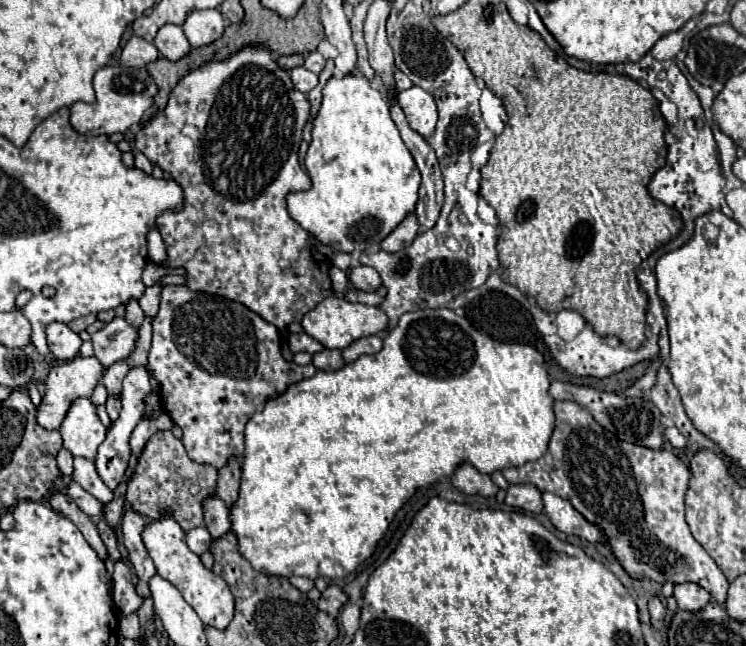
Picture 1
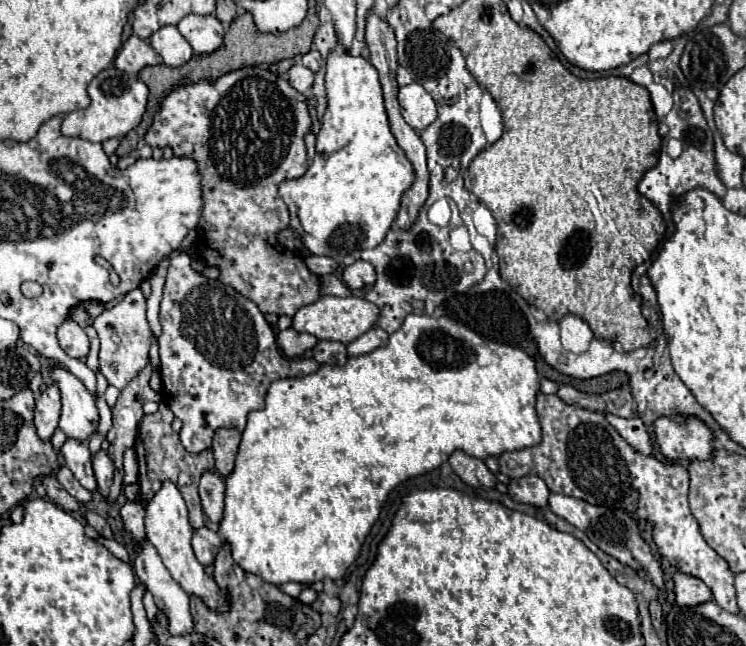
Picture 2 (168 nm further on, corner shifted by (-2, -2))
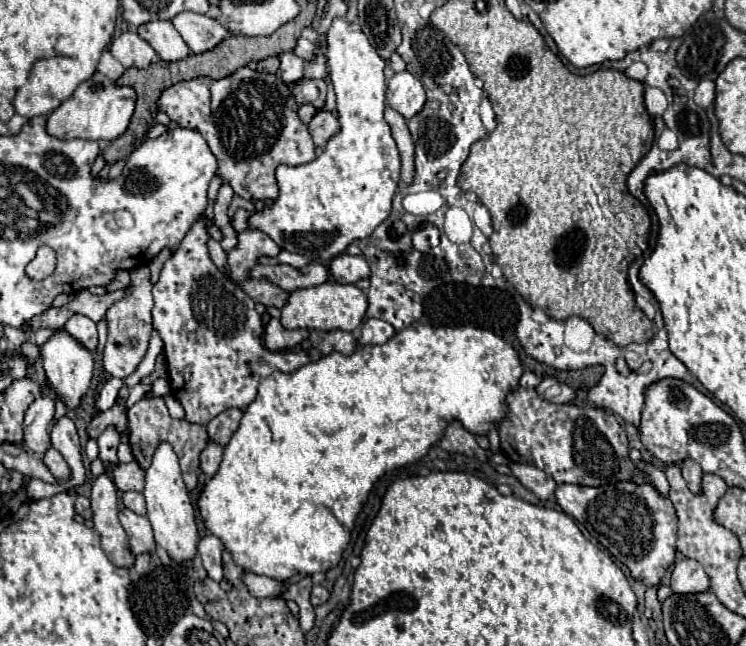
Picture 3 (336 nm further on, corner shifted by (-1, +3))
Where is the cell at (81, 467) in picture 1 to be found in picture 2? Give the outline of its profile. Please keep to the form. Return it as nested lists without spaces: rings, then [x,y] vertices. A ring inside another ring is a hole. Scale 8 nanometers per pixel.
[[[66,439],[60,453],[62,453],[68,469],[80,481],[80,485],[86,487],[88,491],[96,491],[96,479],[94,479],[94,473],[92,473],[92,457],[90,457],[90,451],[88,451],[88,443]]]

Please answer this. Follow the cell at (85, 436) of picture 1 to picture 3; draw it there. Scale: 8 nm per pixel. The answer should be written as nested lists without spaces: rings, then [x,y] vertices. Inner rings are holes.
[[[59,330],[41,346],[41,360],[43,360],[47,380],[57,394],[57,400],[61,400],[69,410],[81,408],[83,398],[89,392],[93,382],[93,370],[95,370],[93,354],[81,348],[81,344],[77,344],[77,340],[73,340],[65,330]]]

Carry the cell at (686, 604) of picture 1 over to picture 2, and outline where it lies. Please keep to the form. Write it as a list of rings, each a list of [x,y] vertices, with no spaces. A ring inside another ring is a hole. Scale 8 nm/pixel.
[[[680,571],[674,575],[674,593],[676,603],[686,607],[694,607],[712,599],[712,591],[706,587],[704,581]]]

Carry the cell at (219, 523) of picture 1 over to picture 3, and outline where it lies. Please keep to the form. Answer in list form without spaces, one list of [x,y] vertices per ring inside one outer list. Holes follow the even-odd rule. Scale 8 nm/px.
[[[209,442],[207,448],[201,452],[201,472],[207,474],[209,478],[215,476],[219,470],[221,458],[223,458],[223,448],[215,442]]]

